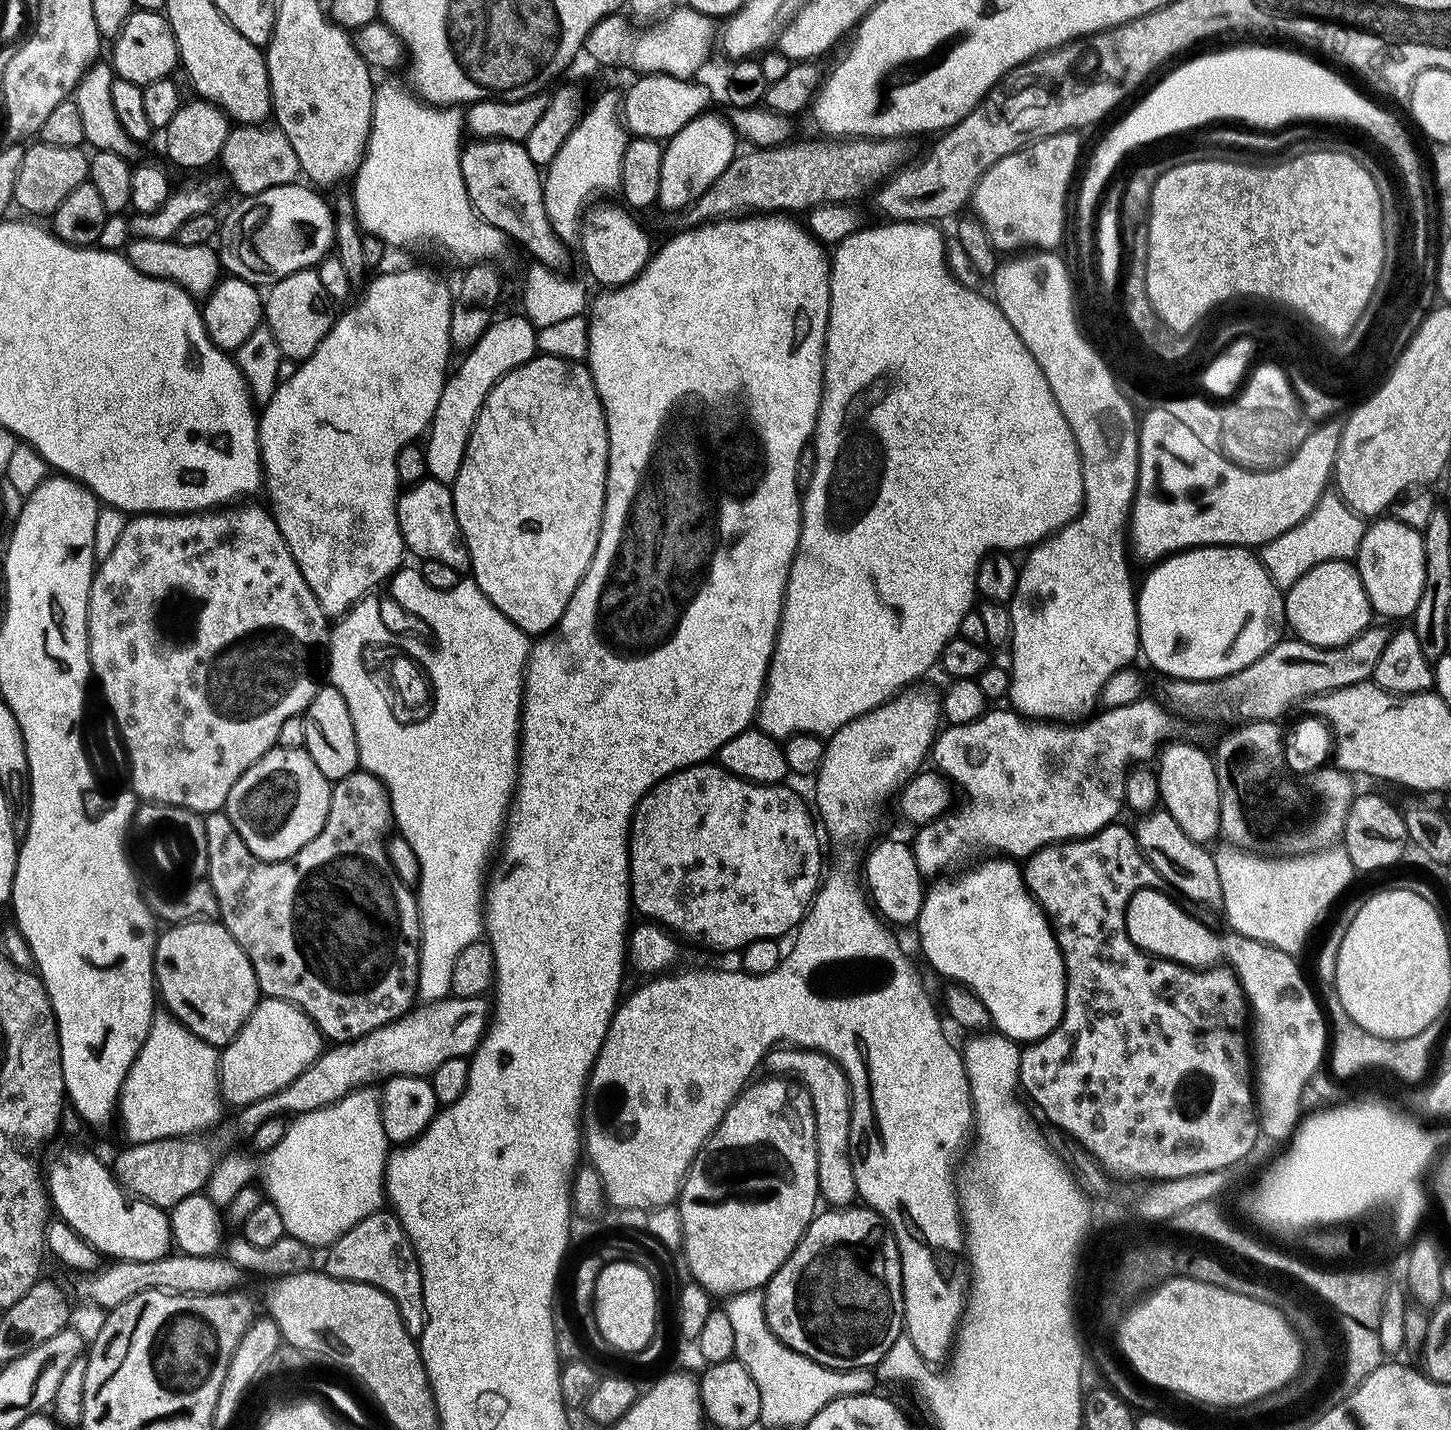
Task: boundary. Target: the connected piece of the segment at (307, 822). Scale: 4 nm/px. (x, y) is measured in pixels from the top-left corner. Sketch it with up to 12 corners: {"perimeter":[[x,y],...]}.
{"perimeter":[[275,747],[222,811],[260,860],[320,833],[332,784],[303,748]]}

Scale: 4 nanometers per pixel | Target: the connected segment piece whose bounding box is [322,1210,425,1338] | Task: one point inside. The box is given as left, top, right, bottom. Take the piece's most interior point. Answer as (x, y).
(376, 1251)

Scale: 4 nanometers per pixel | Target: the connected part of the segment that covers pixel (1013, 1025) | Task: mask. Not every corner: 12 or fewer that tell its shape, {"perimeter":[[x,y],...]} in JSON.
{"perimeter":[[1012,858],[924,893],[928,964],[1041,1040],[1064,955]]}

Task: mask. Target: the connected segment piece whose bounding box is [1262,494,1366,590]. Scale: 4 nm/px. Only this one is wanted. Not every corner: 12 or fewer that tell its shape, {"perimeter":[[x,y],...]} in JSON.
{"perimeter":[[1325,494],[1263,545],[1287,590],[1316,564],[1355,557],[1365,521]]}

